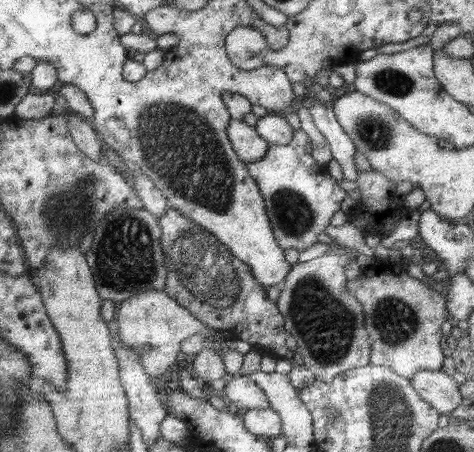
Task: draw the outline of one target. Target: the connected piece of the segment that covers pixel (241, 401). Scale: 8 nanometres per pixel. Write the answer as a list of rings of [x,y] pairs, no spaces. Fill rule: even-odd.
[[[248,376],[228,377],[221,395],[226,403],[232,403],[244,411],[269,408],[269,401],[266,400],[264,392]]]

